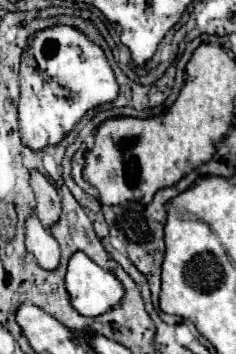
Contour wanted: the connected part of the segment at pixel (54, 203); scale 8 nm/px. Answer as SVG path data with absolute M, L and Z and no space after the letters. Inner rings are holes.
M32 170L32 174L30 174L30 186L32 186L32 190L34 190L34 194L36 194L36 202L38 202L38 204L36 204L36 214L38 214L40 222L42 222L46 228L50 228L50 226L58 220L60 210L62 210L58 190L56 190L54 184L52 184L48 178L44 178L44 174L40 174L38 170Z

